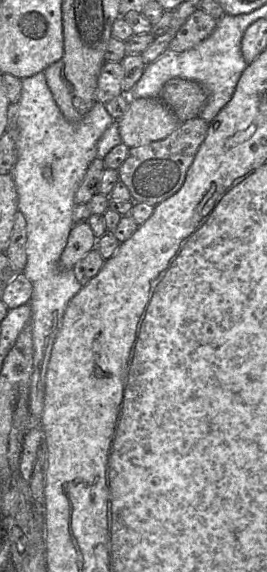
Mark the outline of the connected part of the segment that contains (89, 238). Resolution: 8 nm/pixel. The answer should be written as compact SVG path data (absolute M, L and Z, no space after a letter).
M88 222L75 223L60 257L60 266L73 269L90 251L96 248L97 238Z

